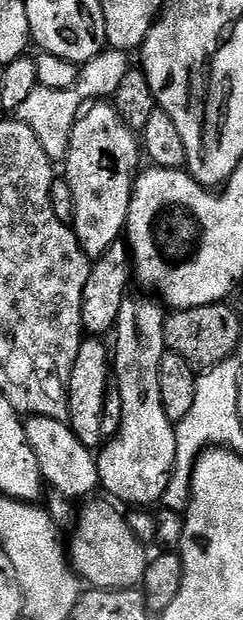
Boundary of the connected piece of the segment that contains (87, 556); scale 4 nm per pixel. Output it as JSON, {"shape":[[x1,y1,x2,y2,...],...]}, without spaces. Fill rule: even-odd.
{"shape":[[114,504,111,505,87,505,83,510,78,510,71,545,69,541,69,560,76,574,88,586,96,589,130,589,142,582,149,557,143,554,144,542,128,527,126,516,122,512,119,514]]}

